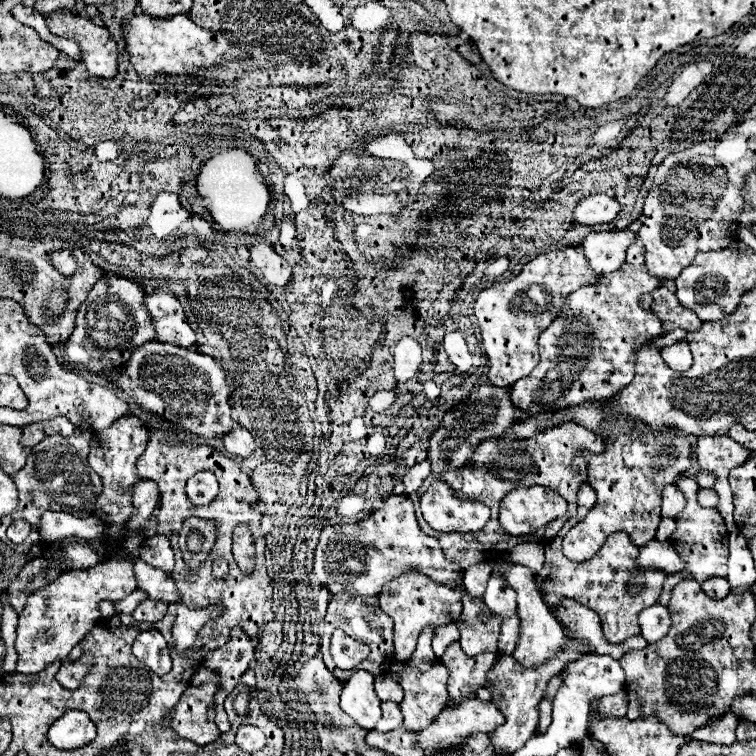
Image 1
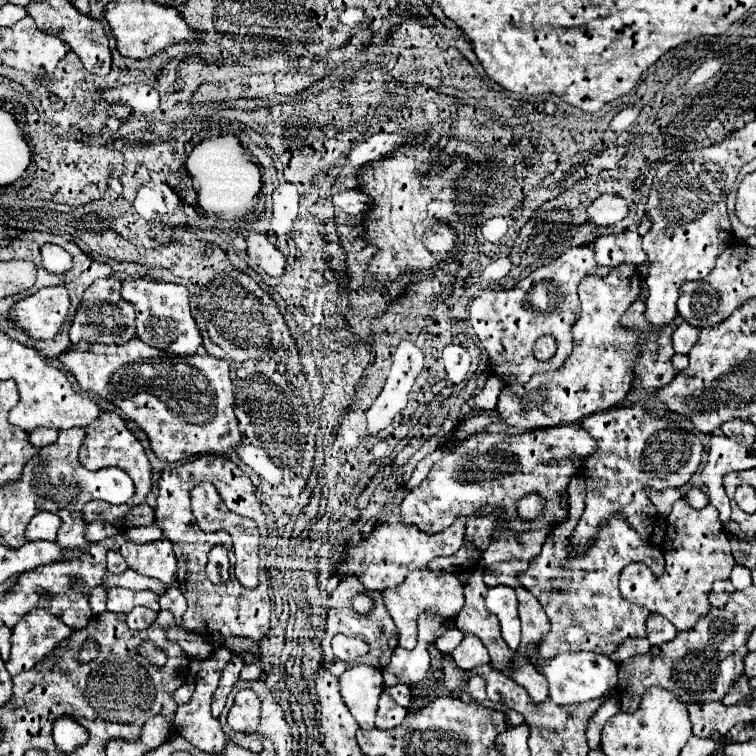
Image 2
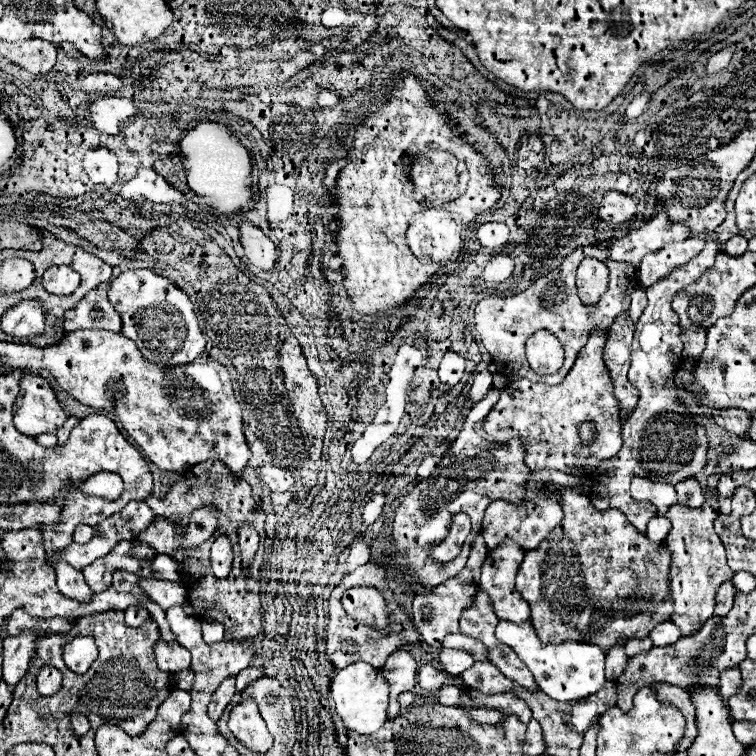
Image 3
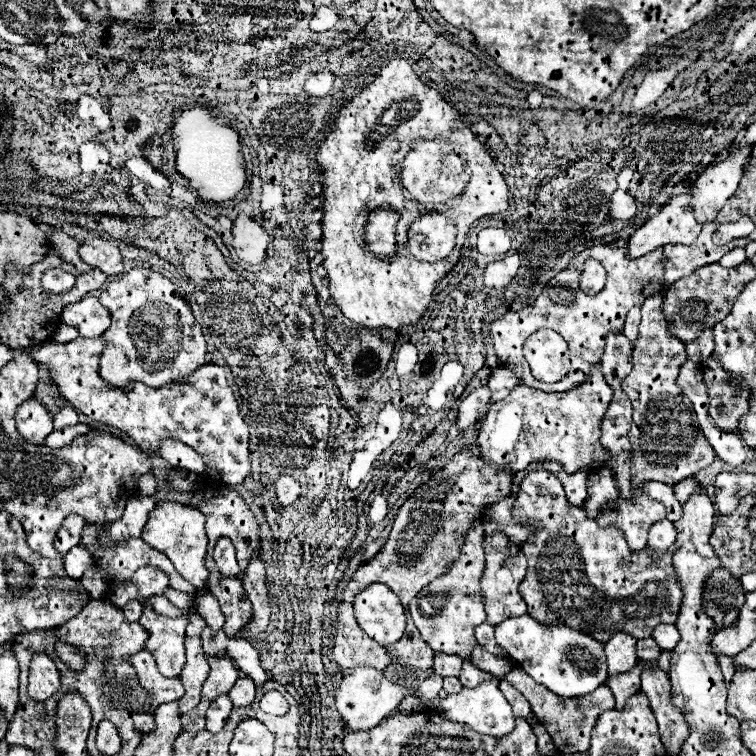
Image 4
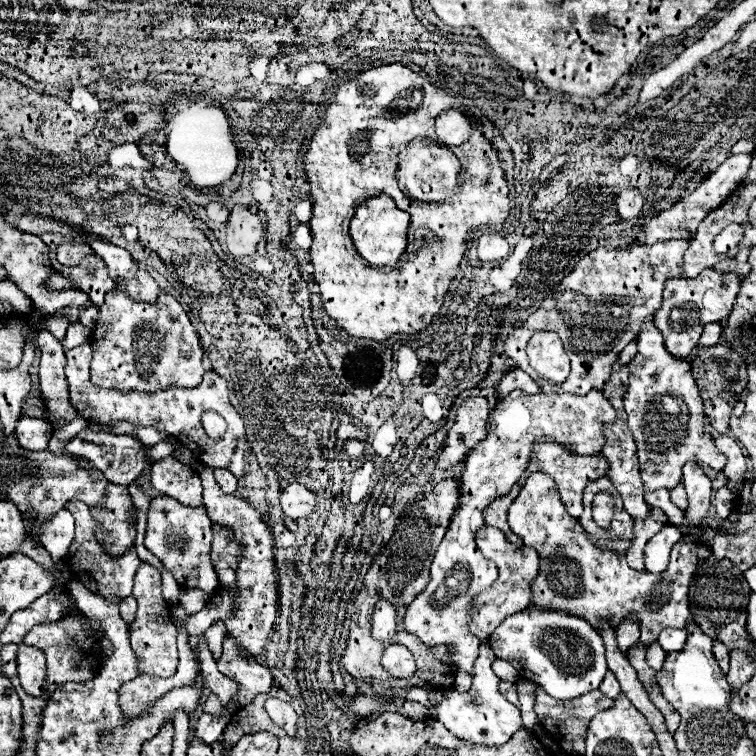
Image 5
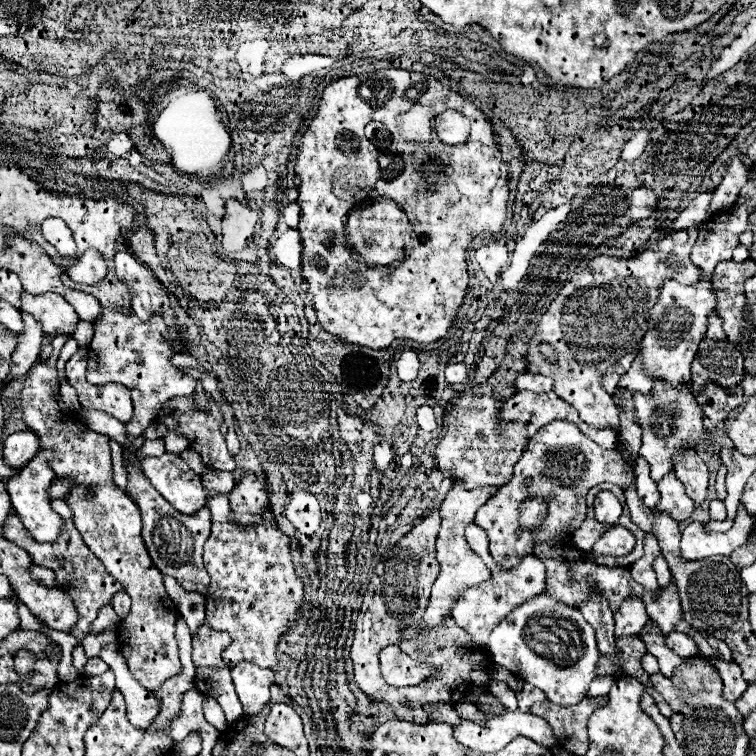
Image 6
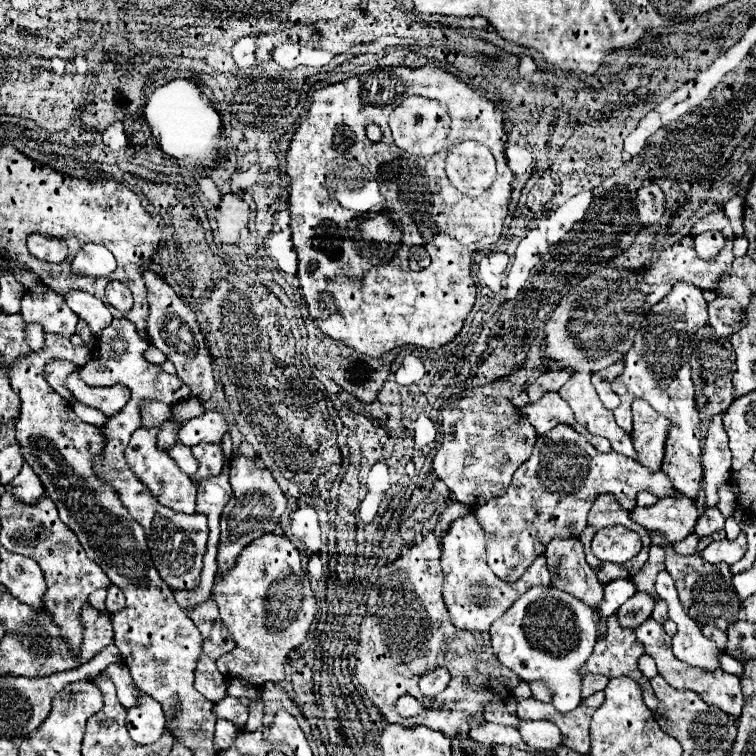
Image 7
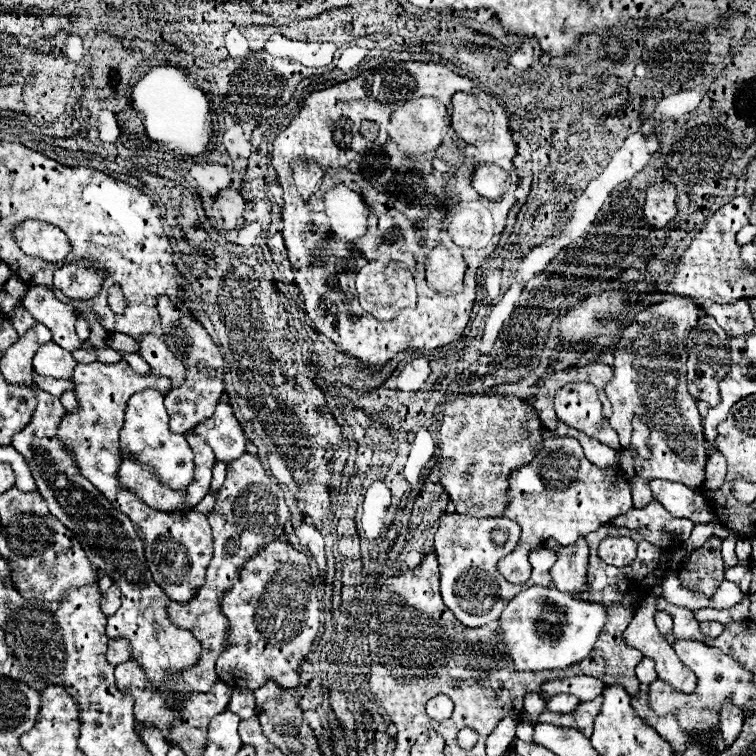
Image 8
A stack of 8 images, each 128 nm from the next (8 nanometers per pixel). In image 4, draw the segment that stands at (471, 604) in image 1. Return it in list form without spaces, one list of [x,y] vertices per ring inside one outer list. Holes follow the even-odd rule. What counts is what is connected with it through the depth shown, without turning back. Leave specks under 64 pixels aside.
[[[436,654],[434,656],[434,672],[440,676],[456,676],[462,672],[462,658],[454,654]]]

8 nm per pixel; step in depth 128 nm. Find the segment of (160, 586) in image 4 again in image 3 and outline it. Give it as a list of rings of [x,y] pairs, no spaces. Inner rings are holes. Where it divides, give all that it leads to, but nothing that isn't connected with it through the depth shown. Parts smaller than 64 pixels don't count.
[[[158,554],[158,558],[155,558],[153,562],[152,570],[154,570],[154,578],[158,580],[180,580],[180,568],[170,556]]]

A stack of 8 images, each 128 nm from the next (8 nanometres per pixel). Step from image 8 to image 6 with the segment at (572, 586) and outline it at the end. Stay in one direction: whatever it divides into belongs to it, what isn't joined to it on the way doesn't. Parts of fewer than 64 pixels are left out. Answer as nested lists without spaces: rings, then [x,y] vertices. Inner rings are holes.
[[[602,598],[588,600],[580,606],[580,612],[584,618],[594,626],[596,630],[596,640],[598,640],[598,650],[604,656],[618,658],[618,648],[616,648],[616,638],[614,638],[614,612]]]

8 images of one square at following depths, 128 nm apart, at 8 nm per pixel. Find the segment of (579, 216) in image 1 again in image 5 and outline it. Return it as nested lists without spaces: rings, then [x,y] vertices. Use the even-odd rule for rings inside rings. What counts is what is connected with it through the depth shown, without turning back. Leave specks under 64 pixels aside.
[[[628,188],[618,194],[616,198],[617,212],[623,220],[630,220],[640,216],[640,210],[644,206],[644,198],[638,190]]]

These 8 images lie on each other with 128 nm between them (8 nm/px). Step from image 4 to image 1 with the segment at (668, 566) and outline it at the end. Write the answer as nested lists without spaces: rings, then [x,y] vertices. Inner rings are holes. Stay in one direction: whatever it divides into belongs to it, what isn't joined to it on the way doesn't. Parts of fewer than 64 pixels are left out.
[[[588,484],[580,486],[578,492],[578,514],[568,520],[564,524],[564,528],[556,534],[556,538],[546,546],[546,564],[544,568],[536,574],[536,584],[544,594],[544,600],[552,606],[556,602],[560,602],[560,598],[576,598],[580,604],[596,610],[602,618],[604,624],[604,634],[606,638],[614,644],[614,642],[624,642],[630,636],[638,636],[640,628],[636,626],[636,614],[640,614],[640,610],[656,604],[660,592],[662,592],[662,582],[664,582],[664,574],[660,570],[648,570],[644,574],[646,580],[646,588],[642,588],[638,594],[630,594],[626,580],[632,576],[632,568],[634,568],[634,560],[638,554],[638,548],[630,542],[630,538],[624,532],[614,532],[606,538],[604,546],[598,550],[596,560],[586,560],[586,562],[572,562],[562,554],[562,538],[564,534],[576,524],[580,522],[587,513],[594,507],[596,502],[596,492]],[[564,650],[560,656],[550,658],[544,666],[538,666],[538,668],[524,668],[520,664],[514,664],[514,658],[502,656],[500,662],[488,672],[488,682],[490,684],[486,688],[490,688],[493,693],[492,702],[498,704],[498,708],[506,716],[506,722],[488,734],[490,744],[494,746],[496,752],[516,752],[518,748],[524,746],[524,742],[528,738],[532,738],[536,734],[538,704],[544,698],[544,692],[546,692],[546,686],[548,686],[550,678],[558,676],[562,672],[562,668],[568,662],[572,662],[576,656],[578,656],[578,652]]]

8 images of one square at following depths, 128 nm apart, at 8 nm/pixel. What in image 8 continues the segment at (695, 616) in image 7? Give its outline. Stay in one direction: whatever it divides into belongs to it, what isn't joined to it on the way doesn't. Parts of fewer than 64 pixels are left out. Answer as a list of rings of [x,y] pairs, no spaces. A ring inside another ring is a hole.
[[[710,538],[704,546],[696,549],[678,570],[678,580],[693,592],[712,596],[716,586],[724,582],[724,562],[720,556],[720,538]]]

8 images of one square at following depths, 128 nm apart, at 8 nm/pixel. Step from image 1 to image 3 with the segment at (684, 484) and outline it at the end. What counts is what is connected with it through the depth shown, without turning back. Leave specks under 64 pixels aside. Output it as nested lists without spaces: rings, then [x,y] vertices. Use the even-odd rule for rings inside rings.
[[[676,504],[668,510],[666,518],[672,522],[672,530],[666,538],[666,546],[670,550],[670,600],[674,604],[674,612],[670,620],[682,630],[682,636],[694,634],[700,626],[712,618],[714,614],[714,598],[722,582],[732,580],[734,572],[726,562],[726,550],[720,536],[714,532],[714,520],[718,512],[710,504],[702,504],[700,508],[690,508]]]

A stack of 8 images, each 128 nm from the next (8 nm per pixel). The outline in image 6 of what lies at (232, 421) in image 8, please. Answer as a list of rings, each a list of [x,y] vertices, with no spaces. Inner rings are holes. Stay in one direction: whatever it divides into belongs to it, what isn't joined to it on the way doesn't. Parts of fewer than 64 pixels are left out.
[[[168,432],[162,440],[164,440],[164,446],[166,446],[166,452],[172,452],[172,454],[180,454],[182,450],[188,448],[188,440],[184,436],[178,436],[178,434],[172,434],[172,432]]]

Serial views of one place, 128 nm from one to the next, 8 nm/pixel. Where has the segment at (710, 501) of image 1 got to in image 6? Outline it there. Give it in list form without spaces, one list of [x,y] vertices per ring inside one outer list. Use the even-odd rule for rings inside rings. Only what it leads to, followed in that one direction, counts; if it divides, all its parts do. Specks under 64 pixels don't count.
[[[668,474],[668,478],[660,480],[658,490],[662,494],[662,500],[660,500],[660,506],[656,506],[656,512],[668,512],[672,514],[672,518],[676,518],[676,522],[692,516],[696,506],[686,496],[682,482],[674,474]]]

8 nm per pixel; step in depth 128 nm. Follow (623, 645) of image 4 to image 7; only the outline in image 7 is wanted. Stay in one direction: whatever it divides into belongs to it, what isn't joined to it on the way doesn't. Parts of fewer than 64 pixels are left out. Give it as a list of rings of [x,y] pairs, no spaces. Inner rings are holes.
[[[636,592],[632,598],[628,598],[628,602],[624,602],[618,608],[616,618],[618,618],[618,622],[620,622],[622,628],[636,630],[646,618],[650,618],[652,606],[654,606],[654,600],[648,594]]]

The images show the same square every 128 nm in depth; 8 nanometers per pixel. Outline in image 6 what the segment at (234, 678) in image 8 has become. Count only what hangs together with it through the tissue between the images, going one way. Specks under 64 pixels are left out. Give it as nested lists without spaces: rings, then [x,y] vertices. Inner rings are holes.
[[[214,494],[208,504],[212,512],[212,534],[204,544],[204,564],[212,578],[210,592],[206,594],[206,624],[214,630],[226,630],[231,637],[230,646],[222,653],[225,664],[232,668],[236,662],[252,662],[260,668],[270,668],[276,664],[276,646],[280,636],[290,628],[290,624],[298,618],[298,606],[302,604],[302,582],[294,574],[294,566],[290,560],[288,536],[276,530],[268,520],[256,526],[240,526],[234,524],[234,512],[230,508],[228,494]]]

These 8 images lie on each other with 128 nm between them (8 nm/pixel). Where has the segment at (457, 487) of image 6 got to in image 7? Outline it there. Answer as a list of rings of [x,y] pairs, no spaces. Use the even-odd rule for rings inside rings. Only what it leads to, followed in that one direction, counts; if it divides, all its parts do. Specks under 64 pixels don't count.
[[[456,500],[448,502],[448,506],[444,508],[444,512],[440,514],[438,524],[436,524],[436,530],[438,530],[440,538],[446,536],[446,532],[448,532],[450,526],[452,526],[452,522],[456,522],[458,518],[462,518],[462,516],[466,516],[466,514],[470,514],[470,512],[472,512],[472,506],[470,506],[470,504],[462,504],[462,502],[456,502]]]

